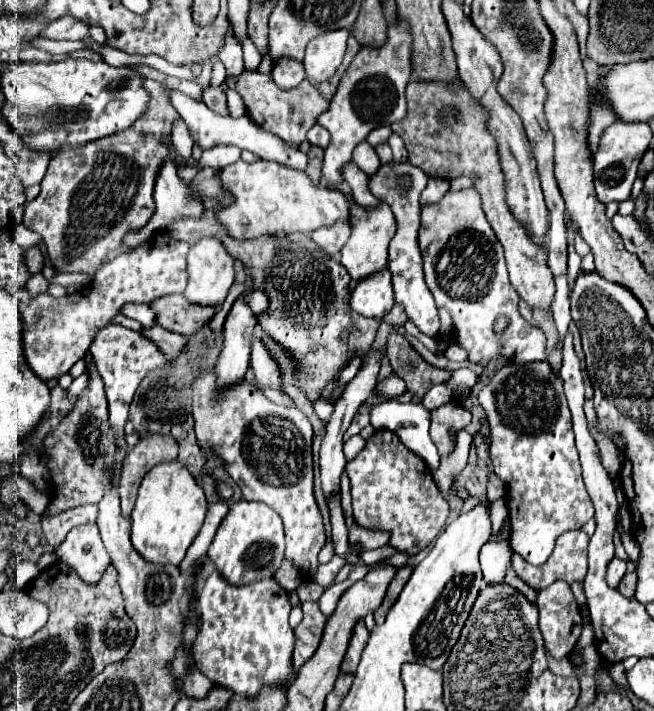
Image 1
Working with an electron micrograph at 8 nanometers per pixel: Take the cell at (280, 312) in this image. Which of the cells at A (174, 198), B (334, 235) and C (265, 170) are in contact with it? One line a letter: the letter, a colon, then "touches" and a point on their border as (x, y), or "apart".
A: touches (191, 218)
B: touches (321, 247)
C: touches (229, 205)

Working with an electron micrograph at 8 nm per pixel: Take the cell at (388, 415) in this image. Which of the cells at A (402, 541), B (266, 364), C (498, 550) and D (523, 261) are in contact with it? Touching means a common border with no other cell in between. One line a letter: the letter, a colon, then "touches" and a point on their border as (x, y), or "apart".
A: touches (406, 446)
B: apart
C: apart
D: apart

